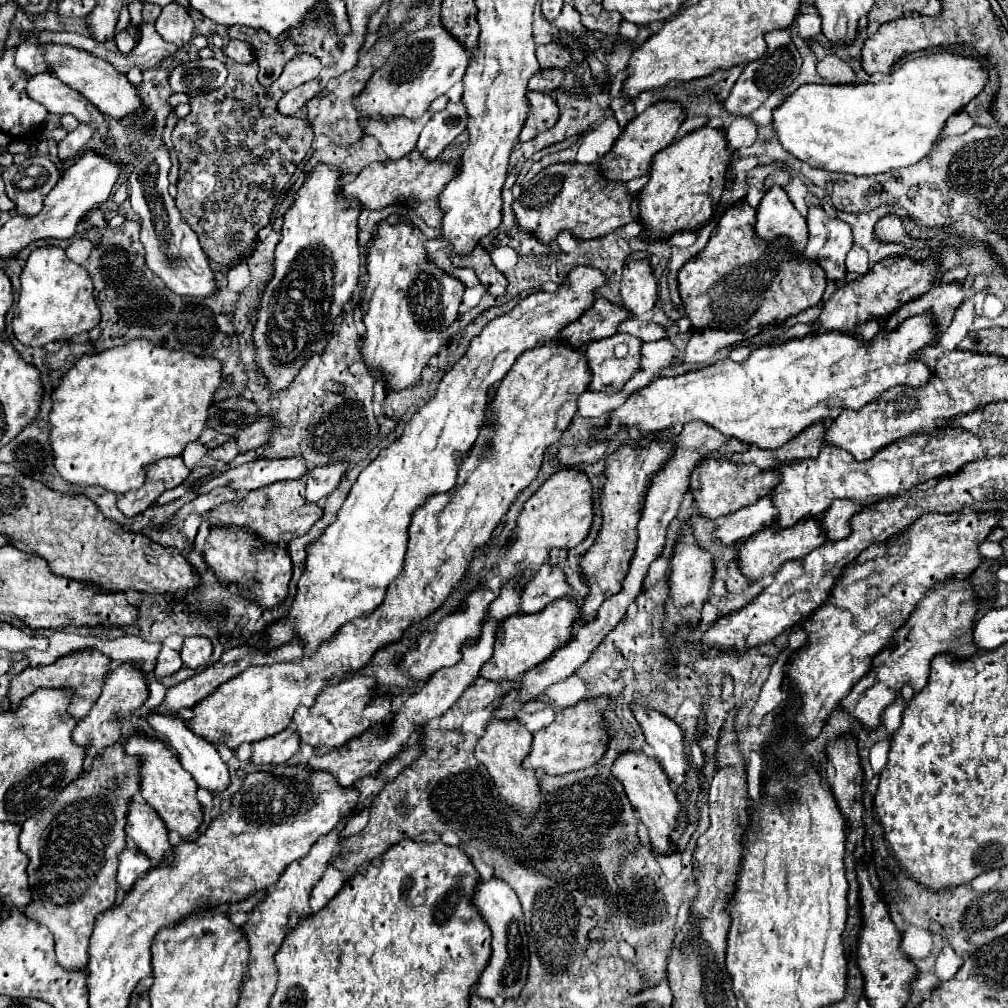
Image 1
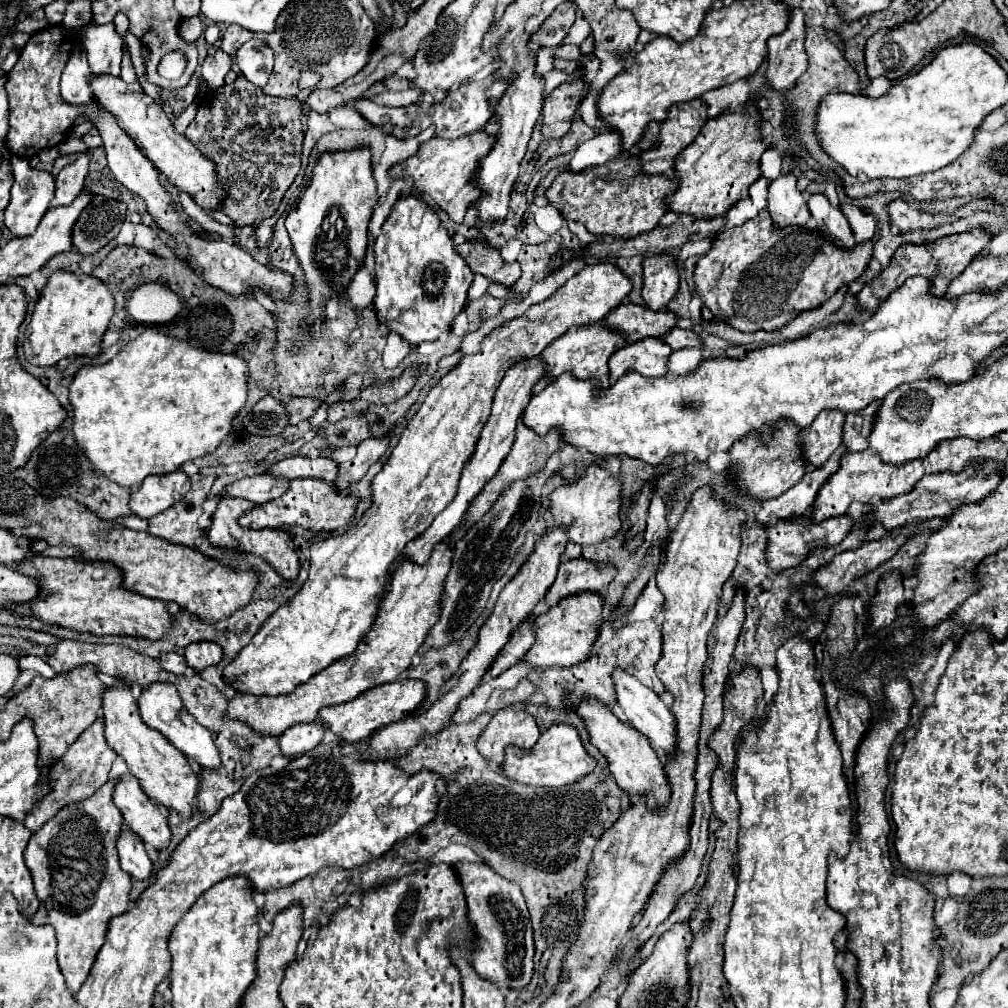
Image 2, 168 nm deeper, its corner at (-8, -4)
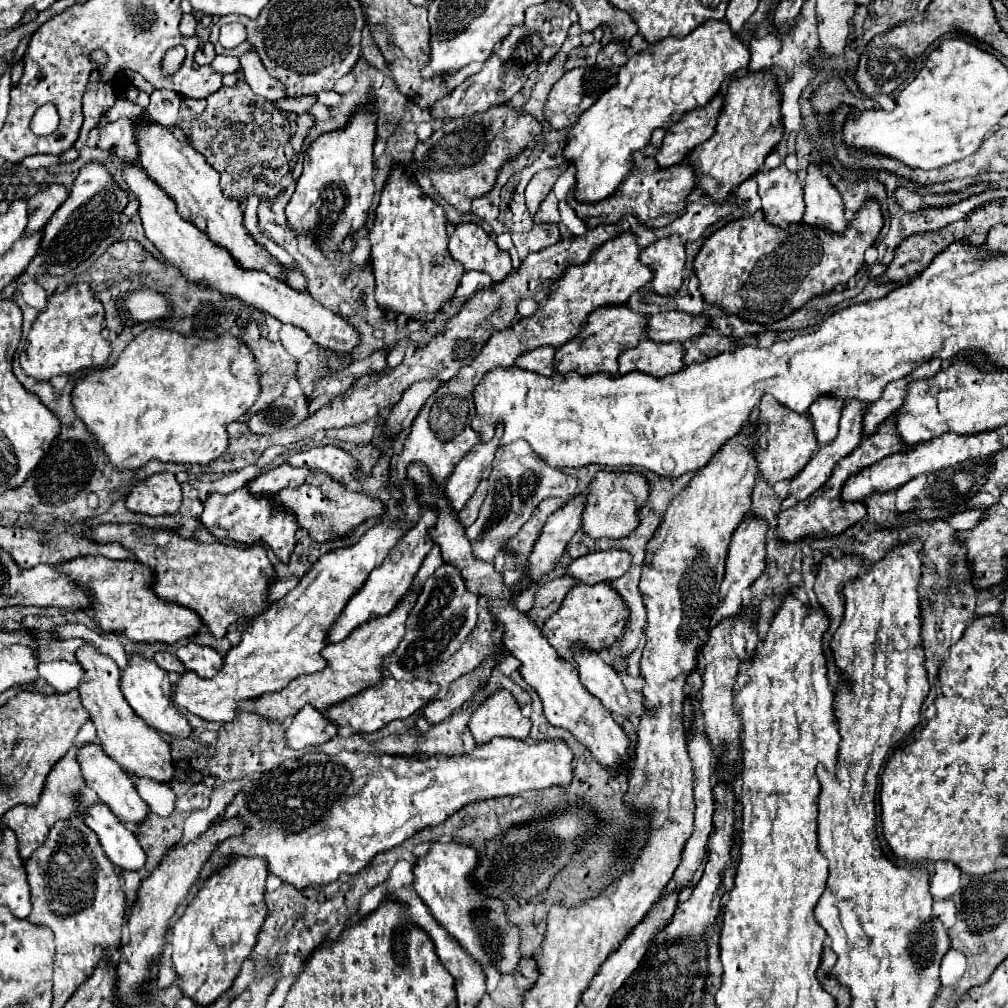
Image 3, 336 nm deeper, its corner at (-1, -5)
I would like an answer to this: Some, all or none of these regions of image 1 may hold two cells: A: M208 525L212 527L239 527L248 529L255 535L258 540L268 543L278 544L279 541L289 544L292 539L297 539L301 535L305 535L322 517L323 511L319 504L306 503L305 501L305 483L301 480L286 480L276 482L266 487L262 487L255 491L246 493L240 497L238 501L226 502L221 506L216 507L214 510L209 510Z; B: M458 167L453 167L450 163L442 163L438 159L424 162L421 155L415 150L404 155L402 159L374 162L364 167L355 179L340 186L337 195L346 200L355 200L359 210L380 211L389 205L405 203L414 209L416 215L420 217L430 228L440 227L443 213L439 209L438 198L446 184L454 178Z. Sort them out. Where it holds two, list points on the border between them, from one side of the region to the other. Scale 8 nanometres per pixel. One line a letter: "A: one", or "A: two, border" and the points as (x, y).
A: one
B: one

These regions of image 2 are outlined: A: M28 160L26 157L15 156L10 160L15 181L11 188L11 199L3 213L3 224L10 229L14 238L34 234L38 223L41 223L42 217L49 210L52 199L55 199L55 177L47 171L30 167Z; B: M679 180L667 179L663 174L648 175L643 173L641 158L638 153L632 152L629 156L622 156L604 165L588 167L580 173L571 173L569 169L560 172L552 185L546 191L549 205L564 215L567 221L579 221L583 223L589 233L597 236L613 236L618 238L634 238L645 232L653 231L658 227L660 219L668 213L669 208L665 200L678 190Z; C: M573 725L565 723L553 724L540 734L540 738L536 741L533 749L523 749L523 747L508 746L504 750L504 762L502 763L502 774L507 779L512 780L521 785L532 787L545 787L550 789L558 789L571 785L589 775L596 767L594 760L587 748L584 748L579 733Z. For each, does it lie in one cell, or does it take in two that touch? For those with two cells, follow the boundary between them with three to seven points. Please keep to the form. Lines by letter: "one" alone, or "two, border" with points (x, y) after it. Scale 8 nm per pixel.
A: one
B: one
C: one

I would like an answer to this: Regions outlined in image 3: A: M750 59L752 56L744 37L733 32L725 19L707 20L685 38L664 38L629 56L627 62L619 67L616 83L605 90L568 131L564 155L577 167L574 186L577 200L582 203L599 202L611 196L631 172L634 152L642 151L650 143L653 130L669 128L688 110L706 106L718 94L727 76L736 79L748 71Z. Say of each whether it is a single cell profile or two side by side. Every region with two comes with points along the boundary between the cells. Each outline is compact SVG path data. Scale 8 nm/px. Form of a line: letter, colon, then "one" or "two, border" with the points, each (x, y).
A: one

